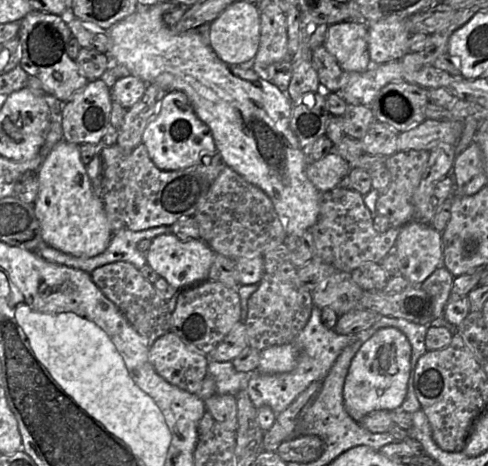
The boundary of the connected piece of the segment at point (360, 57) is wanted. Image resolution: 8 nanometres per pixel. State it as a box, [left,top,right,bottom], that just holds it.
[324,21,372,73]

